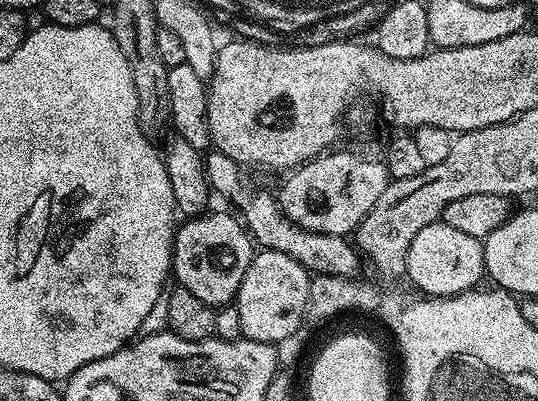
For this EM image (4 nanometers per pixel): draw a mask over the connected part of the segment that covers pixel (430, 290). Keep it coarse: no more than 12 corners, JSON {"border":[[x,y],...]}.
{"border":[[442,220],[417,232],[405,276],[431,297],[475,288],[483,242]]}

